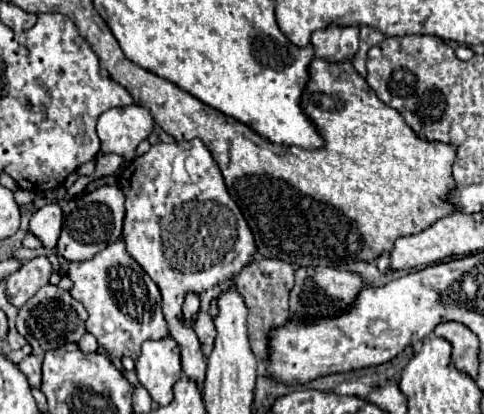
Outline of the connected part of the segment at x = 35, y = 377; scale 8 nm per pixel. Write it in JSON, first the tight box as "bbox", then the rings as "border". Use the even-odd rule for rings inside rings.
{"bbox":[19,354,43,388],"border":[[[35,354],[27,356],[27,358],[19,364],[19,368],[21,368],[21,372],[27,376],[31,388],[39,388],[39,386],[41,386],[41,364],[43,364],[43,358],[41,358],[41,356],[35,356]]]}

